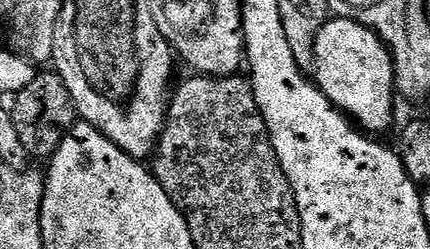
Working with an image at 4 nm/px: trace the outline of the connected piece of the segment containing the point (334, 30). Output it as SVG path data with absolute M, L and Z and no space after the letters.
M328 19L317 34L313 80L328 96L331 103L350 117L362 131L368 134L379 134L375 132L383 132L390 126L391 119L395 116L395 100L397 101L395 63L391 60L390 49L373 29L358 24L356 20Z

